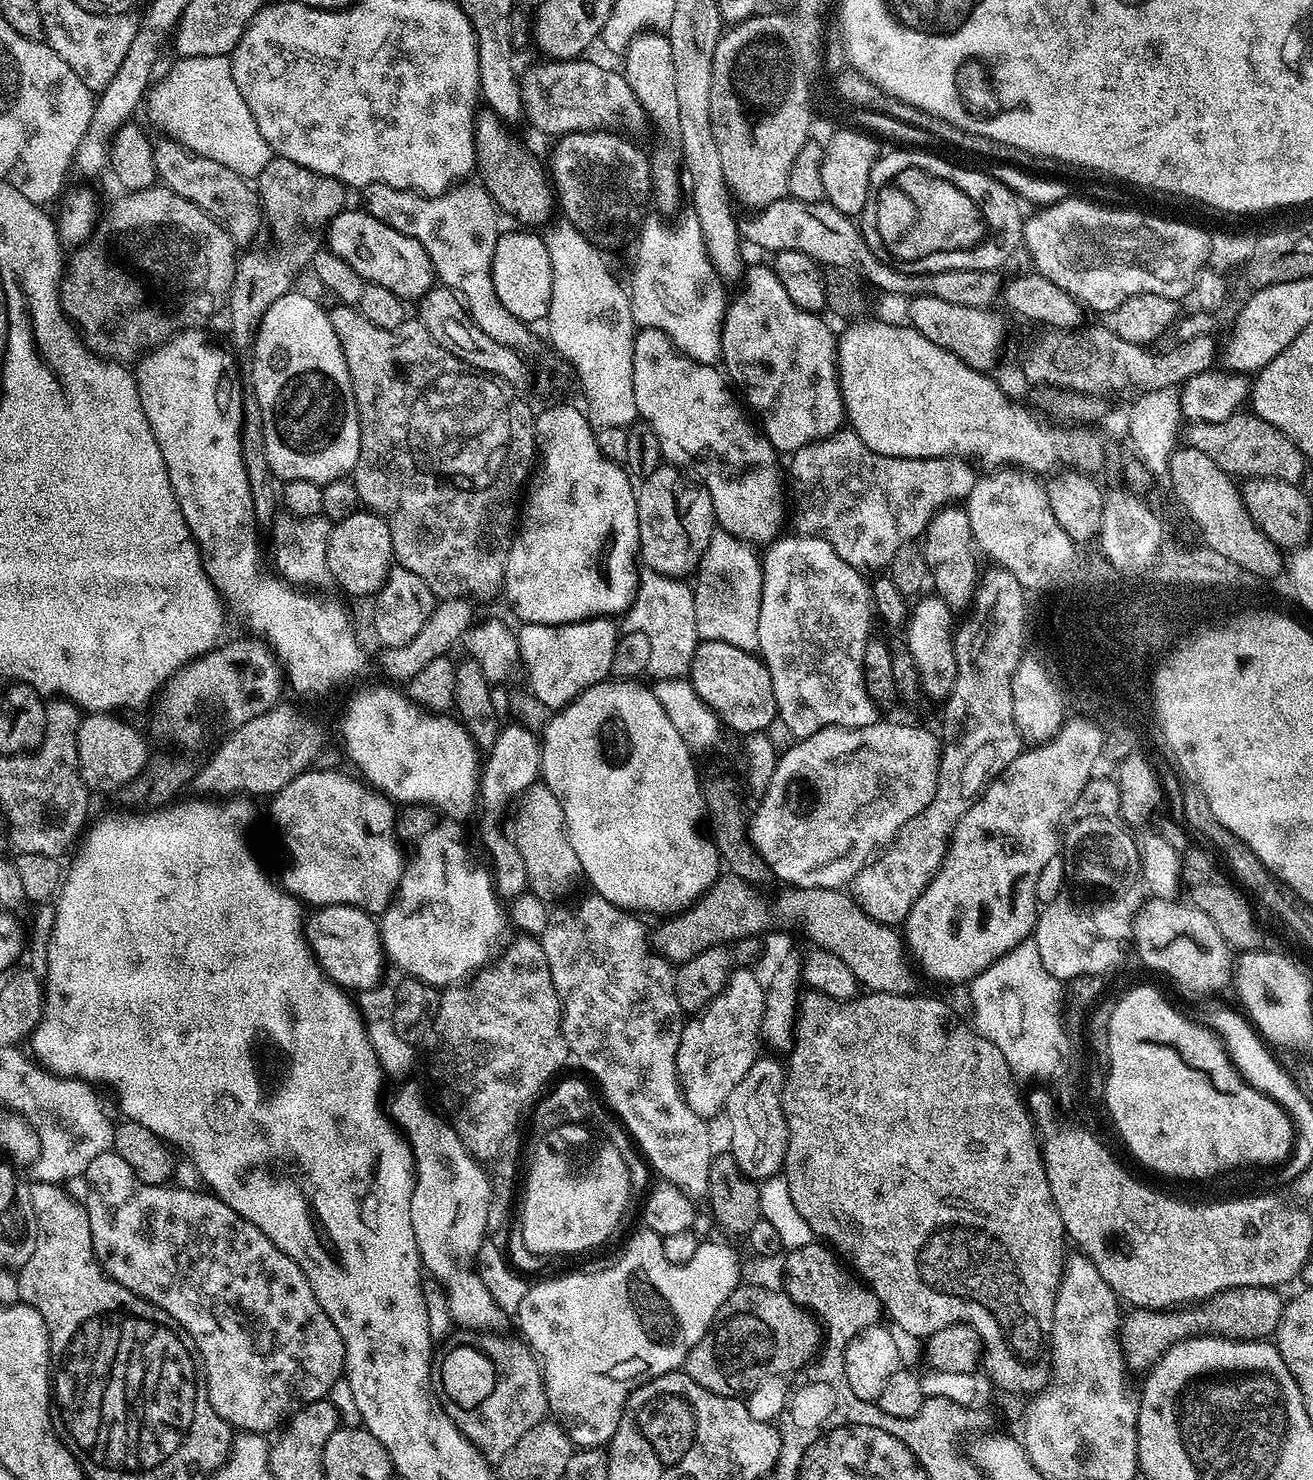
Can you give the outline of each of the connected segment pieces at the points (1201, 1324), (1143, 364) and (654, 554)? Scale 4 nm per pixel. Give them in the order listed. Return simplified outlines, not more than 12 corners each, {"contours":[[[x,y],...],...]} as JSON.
{"contours":[[[1242,1286],[1123,1317],[1124,1363],[1147,1370],[1191,1336],[1263,1340],[1286,1303]],[[1110,326],[1048,328],[1020,360],[1032,384],[1109,398],[1209,371],[1208,332],[1172,352]],[[675,466],[639,481],[643,567],[691,577],[718,528]]]}

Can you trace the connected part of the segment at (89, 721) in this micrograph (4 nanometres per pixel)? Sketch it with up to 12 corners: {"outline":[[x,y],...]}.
{"outline":[[116,716],[78,726],[78,766],[93,793],[148,767],[149,741]]}

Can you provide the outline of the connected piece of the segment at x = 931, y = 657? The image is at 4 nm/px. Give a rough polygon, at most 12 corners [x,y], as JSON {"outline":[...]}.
{"outline":[[921,595],[906,647],[923,695],[947,701],[956,677],[954,610]]}

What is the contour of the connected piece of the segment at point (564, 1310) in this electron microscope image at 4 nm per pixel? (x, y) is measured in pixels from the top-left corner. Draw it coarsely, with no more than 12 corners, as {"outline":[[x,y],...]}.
{"outline":[[646,1227],[514,1314],[577,1449],[677,1371],[742,1284]]}

